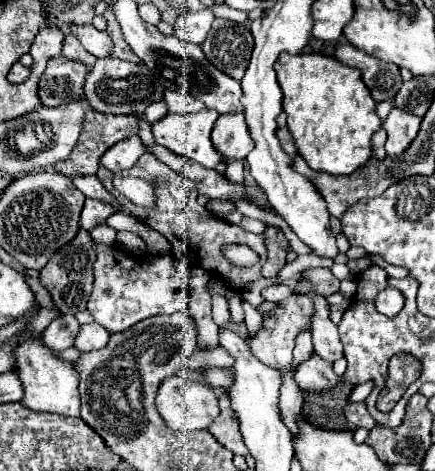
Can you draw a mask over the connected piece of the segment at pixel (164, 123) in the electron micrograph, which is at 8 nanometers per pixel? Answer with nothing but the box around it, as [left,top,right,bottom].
[152,110,224,168]

